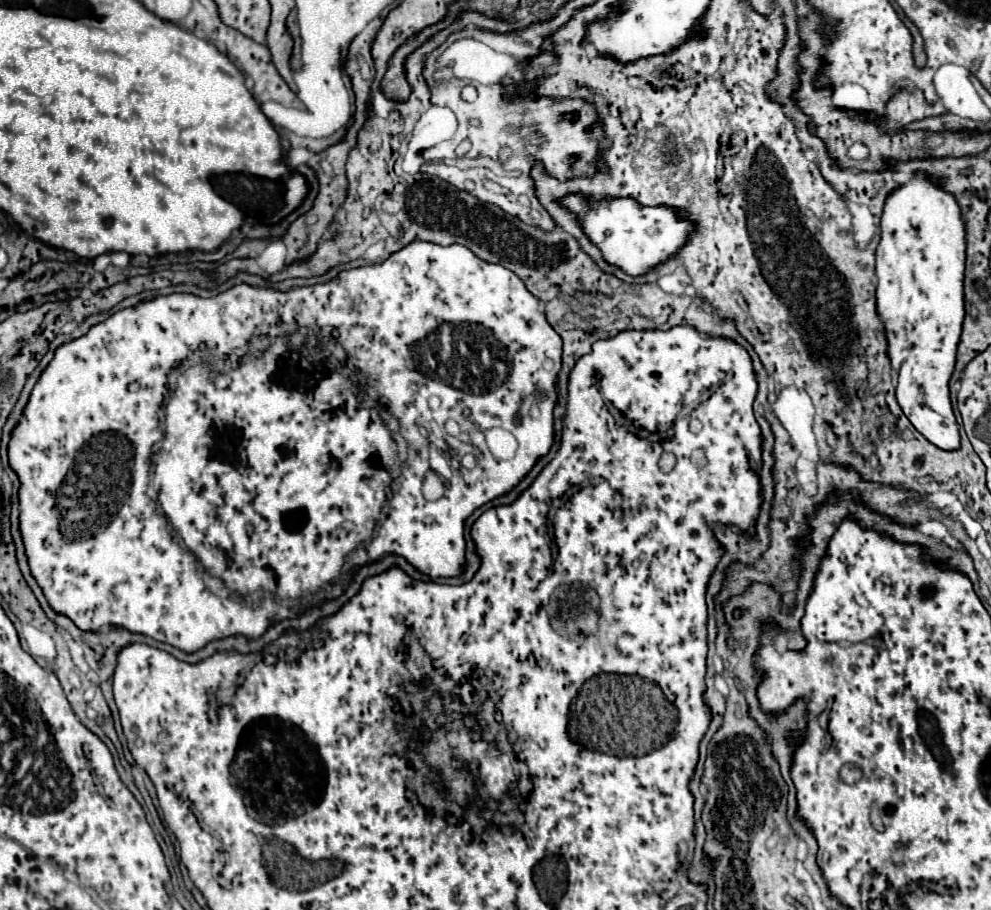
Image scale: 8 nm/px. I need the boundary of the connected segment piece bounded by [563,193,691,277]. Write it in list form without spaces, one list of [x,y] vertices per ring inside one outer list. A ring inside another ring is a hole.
[[[581,193],[567,195],[563,205],[579,215],[579,221],[587,237],[601,249],[607,263],[621,267],[625,273],[637,277],[663,263],[675,255],[687,241],[691,225],[683,221],[675,209],[665,205],[659,207],[641,207],[633,199],[613,199],[613,201],[595,201],[589,203]]]

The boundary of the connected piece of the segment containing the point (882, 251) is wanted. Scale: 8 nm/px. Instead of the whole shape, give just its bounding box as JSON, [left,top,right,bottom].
[877,173,965,451]

